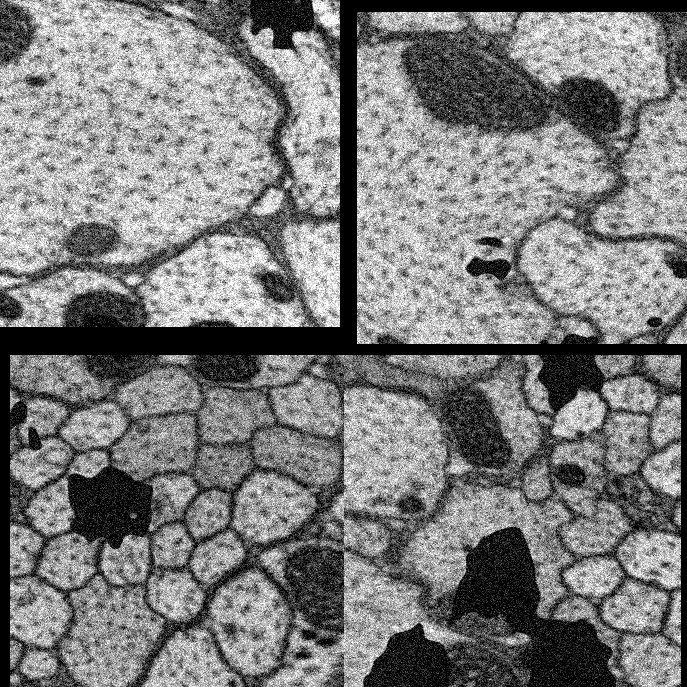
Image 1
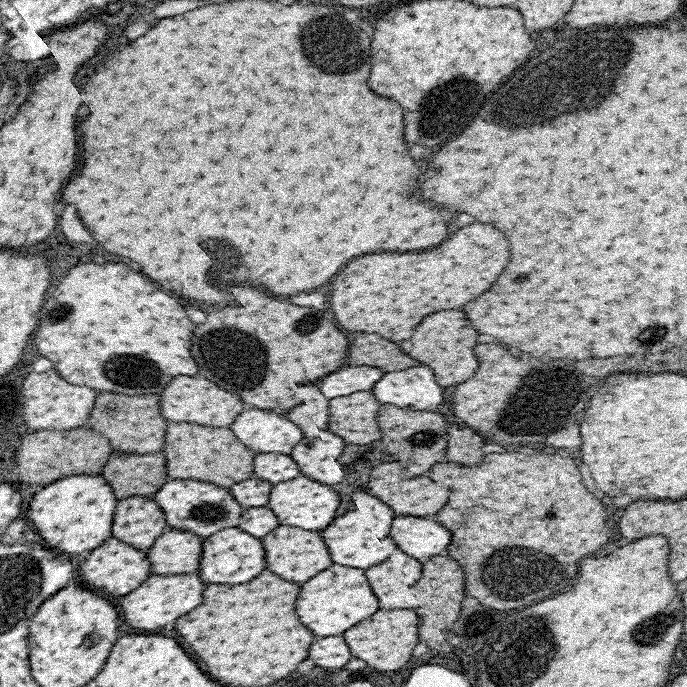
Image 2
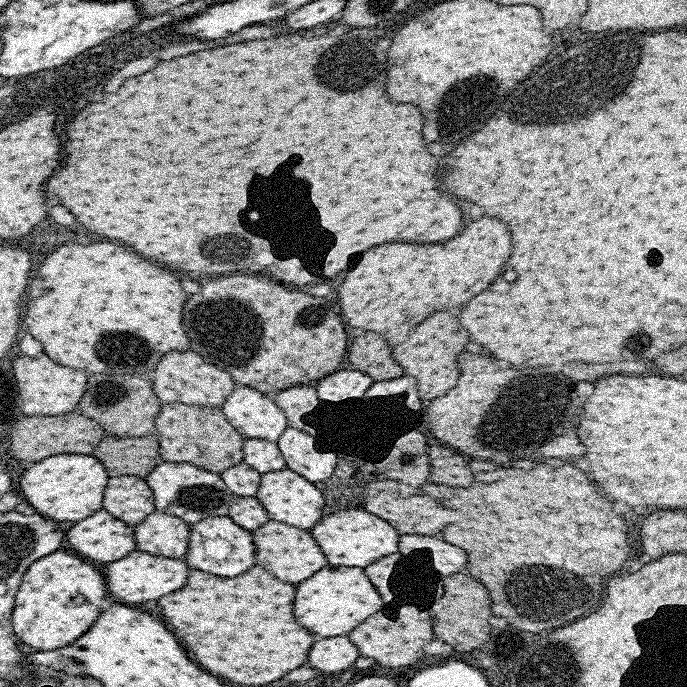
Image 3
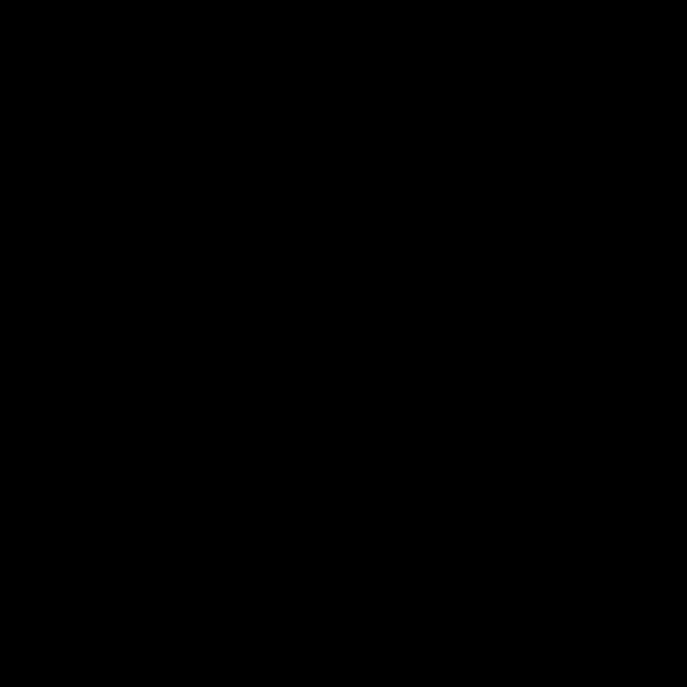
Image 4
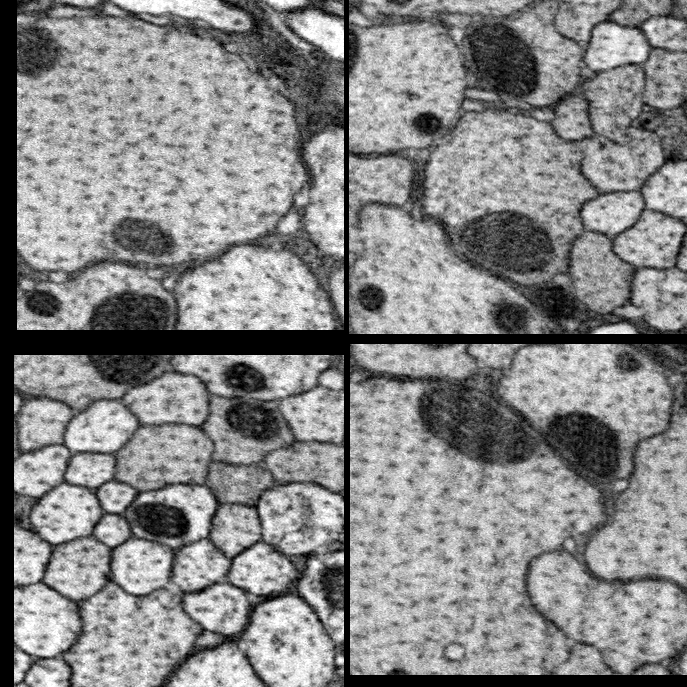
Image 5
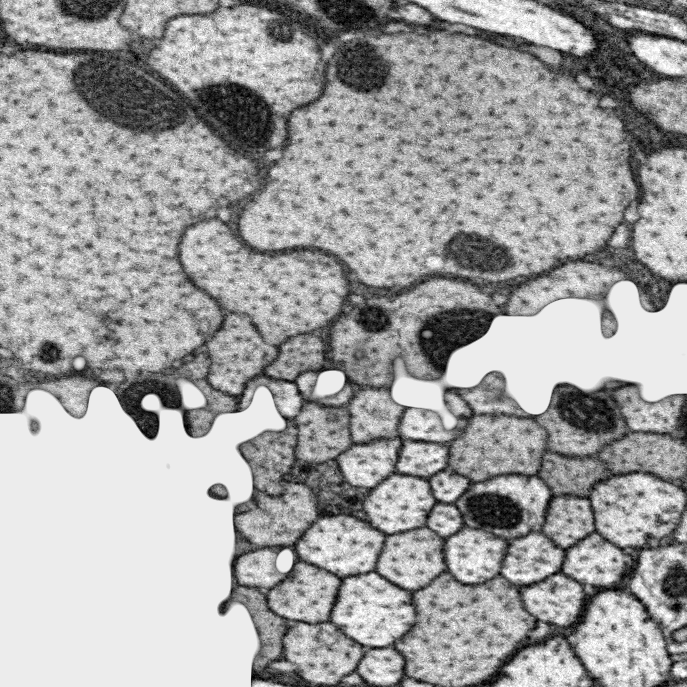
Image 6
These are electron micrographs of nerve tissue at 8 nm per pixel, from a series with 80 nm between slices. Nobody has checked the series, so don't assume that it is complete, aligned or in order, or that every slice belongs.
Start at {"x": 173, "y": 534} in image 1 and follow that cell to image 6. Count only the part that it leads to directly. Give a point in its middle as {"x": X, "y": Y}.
{"x": 533, "y": 557}

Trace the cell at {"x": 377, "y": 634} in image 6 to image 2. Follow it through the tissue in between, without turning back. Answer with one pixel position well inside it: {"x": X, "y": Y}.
{"x": 330, "y": 604}

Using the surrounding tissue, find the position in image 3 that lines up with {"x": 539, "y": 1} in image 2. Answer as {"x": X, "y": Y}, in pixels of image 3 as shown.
{"x": 559, "y": 0}

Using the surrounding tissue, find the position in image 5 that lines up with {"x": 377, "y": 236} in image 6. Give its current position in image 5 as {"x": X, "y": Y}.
{"x": 50, "y": 222}

